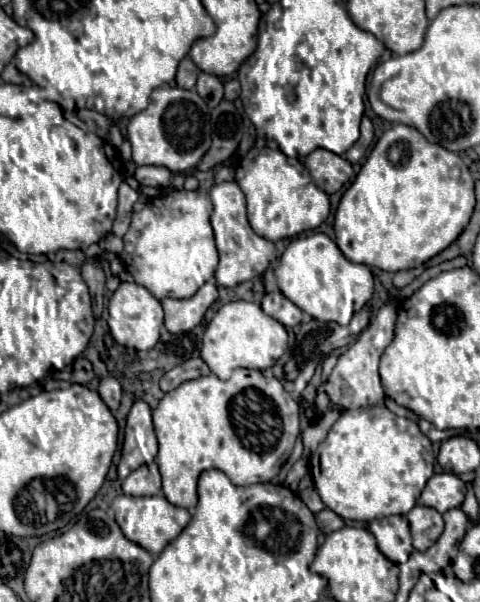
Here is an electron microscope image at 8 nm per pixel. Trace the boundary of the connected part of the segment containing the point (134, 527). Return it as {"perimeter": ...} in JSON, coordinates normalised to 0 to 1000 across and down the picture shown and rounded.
{"perimeter":[[[244,824],[231,837],[235,850],[240,850],[240,864],[248,870],[248,877],[256,880],[260,894],[269,894],[273,900],[290,904],[294,910],[302,910],[315,924],[335,920],[335,914],[360,897],[369,894],[369,887],[377,887],[377,880],[390,874],[394,867],[394,850],[385,844],[360,841],[356,834],[344,831],[344,824],[302,824],[302,827],[281,827],[281,824]]]}

